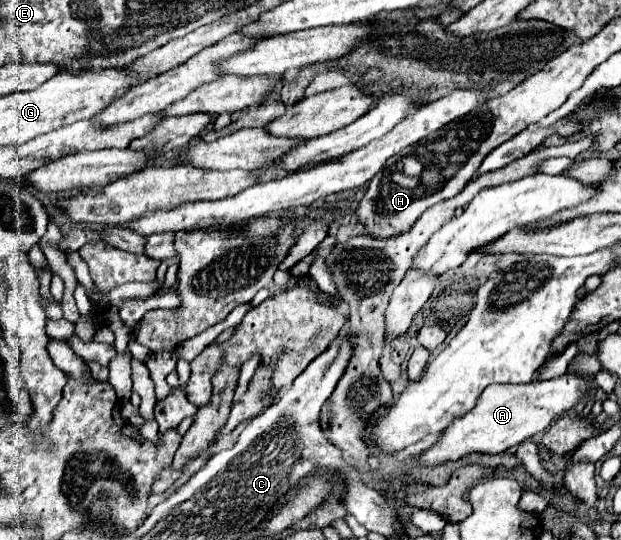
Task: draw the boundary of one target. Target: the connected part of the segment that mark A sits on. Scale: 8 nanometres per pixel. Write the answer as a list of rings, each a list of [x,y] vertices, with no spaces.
[[[564,374],[552,380],[544,380],[544,382],[528,382],[528,384],[492,384],[484,390],[484,394],[480,394],[478,404],[464,414],[462,418],[456,418],[456,422],[452,422],[452,426],[446,428],[444,438],[440,438],[432,448],[428,448],[422,456],[424,464],[438,464],[444,460],[460,460],[466,454],[472,452],[482,452],[482,454],[498,454],[504,452],[512,446],[518,446],[520,442],[532,438],[538,432],[544,432],[552,420],[564,416],[568,410],[572,410],[574,406],[578,406],[586,396],[588,396],[588,382],[576,374]]]

